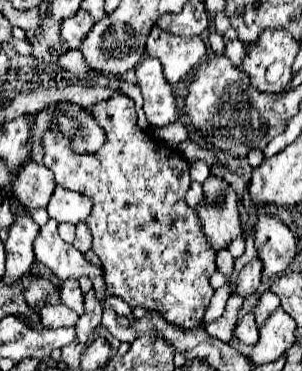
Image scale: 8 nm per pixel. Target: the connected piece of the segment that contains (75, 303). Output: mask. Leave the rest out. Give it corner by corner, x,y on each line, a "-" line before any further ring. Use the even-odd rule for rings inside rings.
77,279
61,281
61,301
75,313
79,313
79,315
83,313
83,291
81,291

